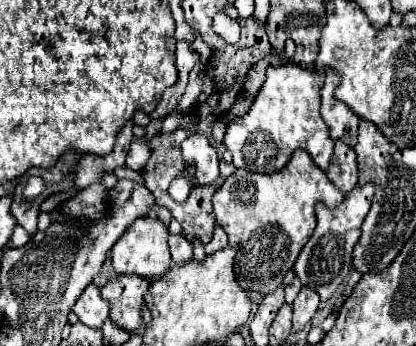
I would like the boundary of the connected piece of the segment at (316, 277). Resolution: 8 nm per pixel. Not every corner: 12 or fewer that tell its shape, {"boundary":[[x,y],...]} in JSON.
{"boundary":[[375,184],[335,208],[317,202],[317,228],[293,270],[329,300],[347,278]]}

